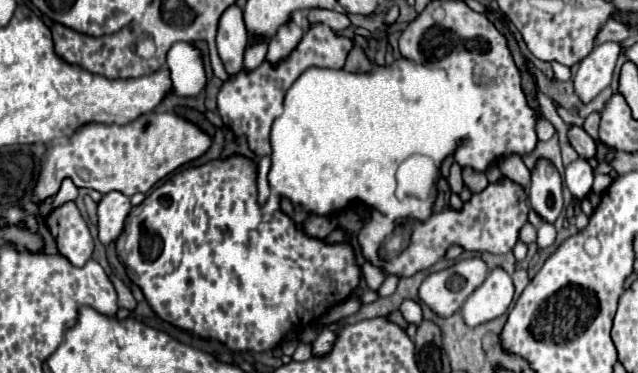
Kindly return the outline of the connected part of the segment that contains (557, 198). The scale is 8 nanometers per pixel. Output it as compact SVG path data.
M546 159L538 161L536 169L532 171L528 201L530 201L530 207L536 211L536 215L546 223L554 223L564 209L562 179L560 179L556 167L552 163L548 163Z

